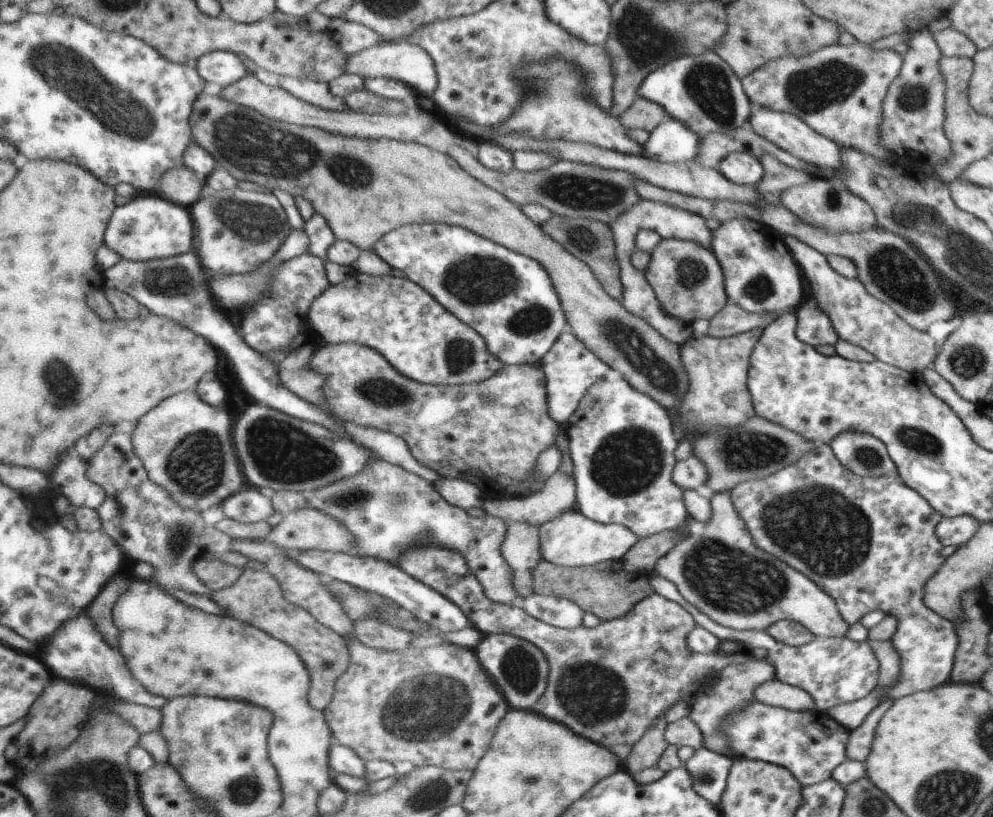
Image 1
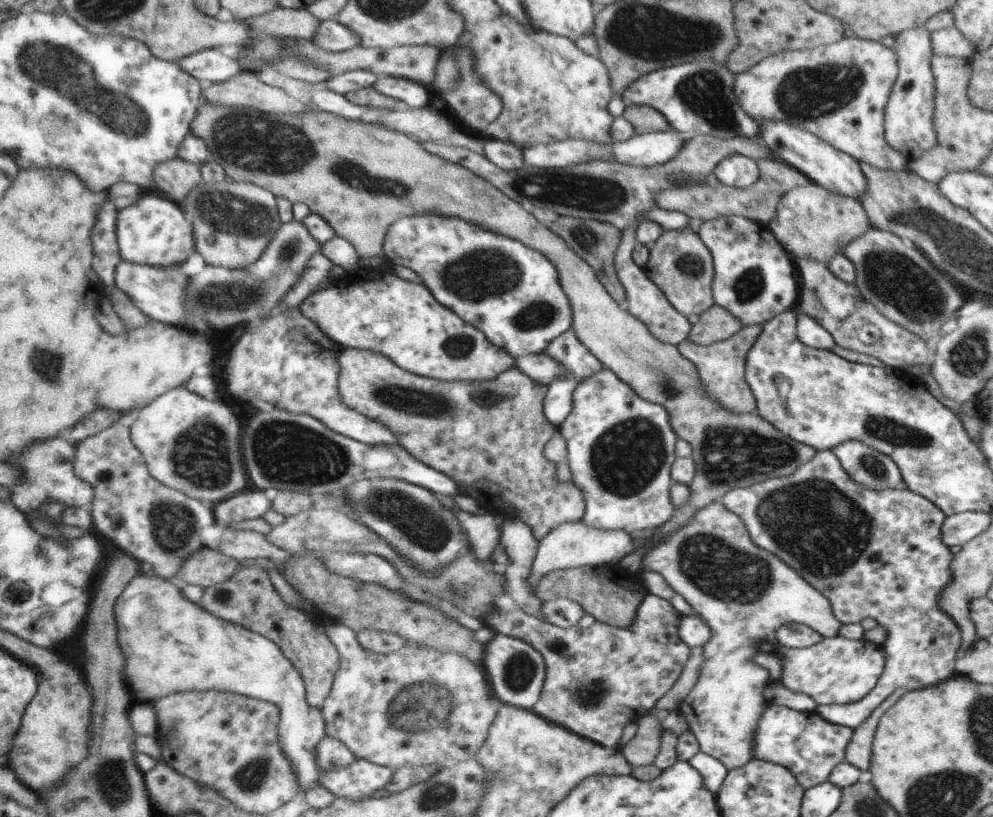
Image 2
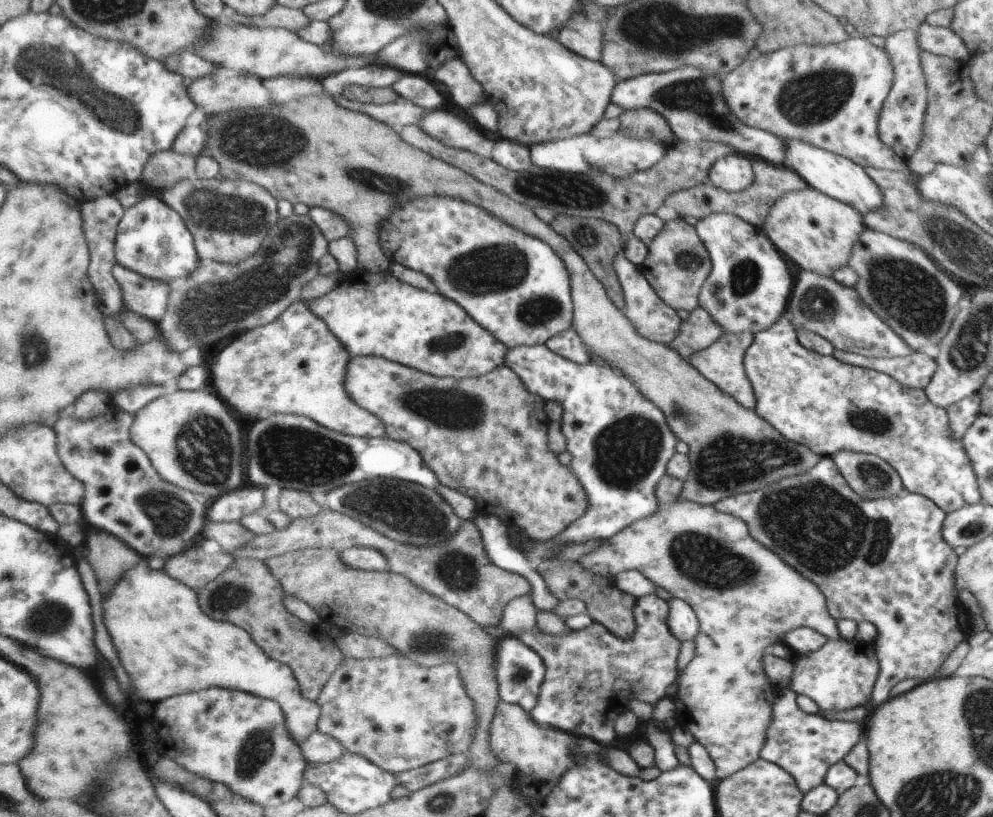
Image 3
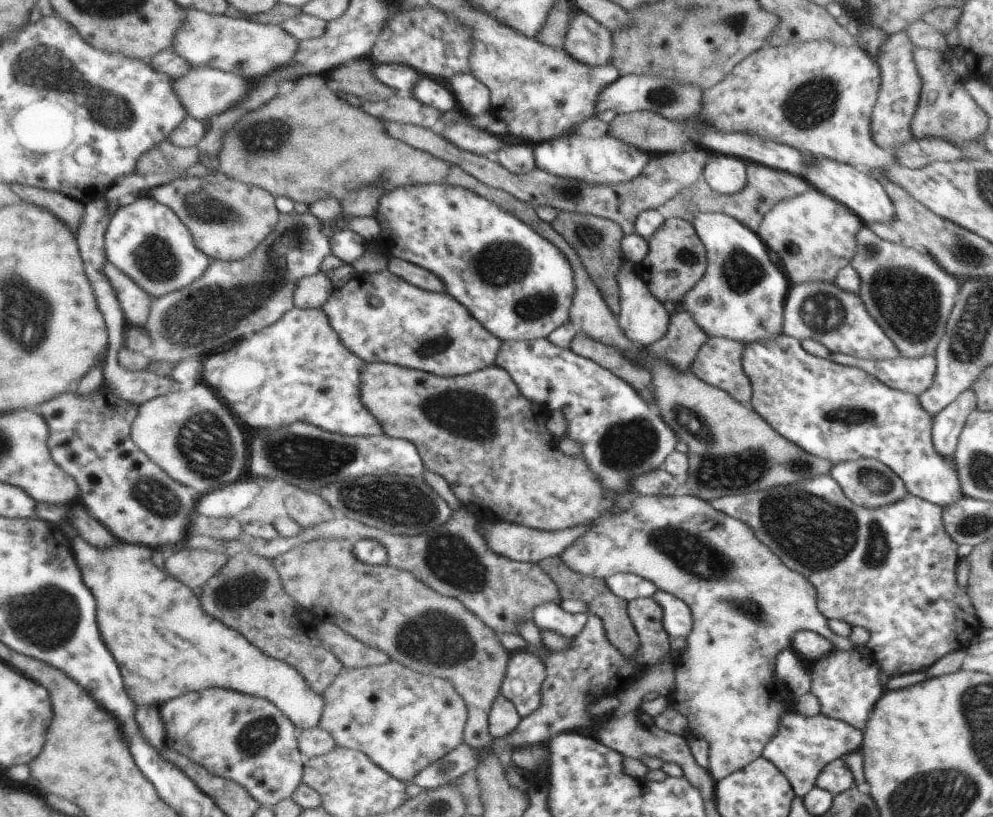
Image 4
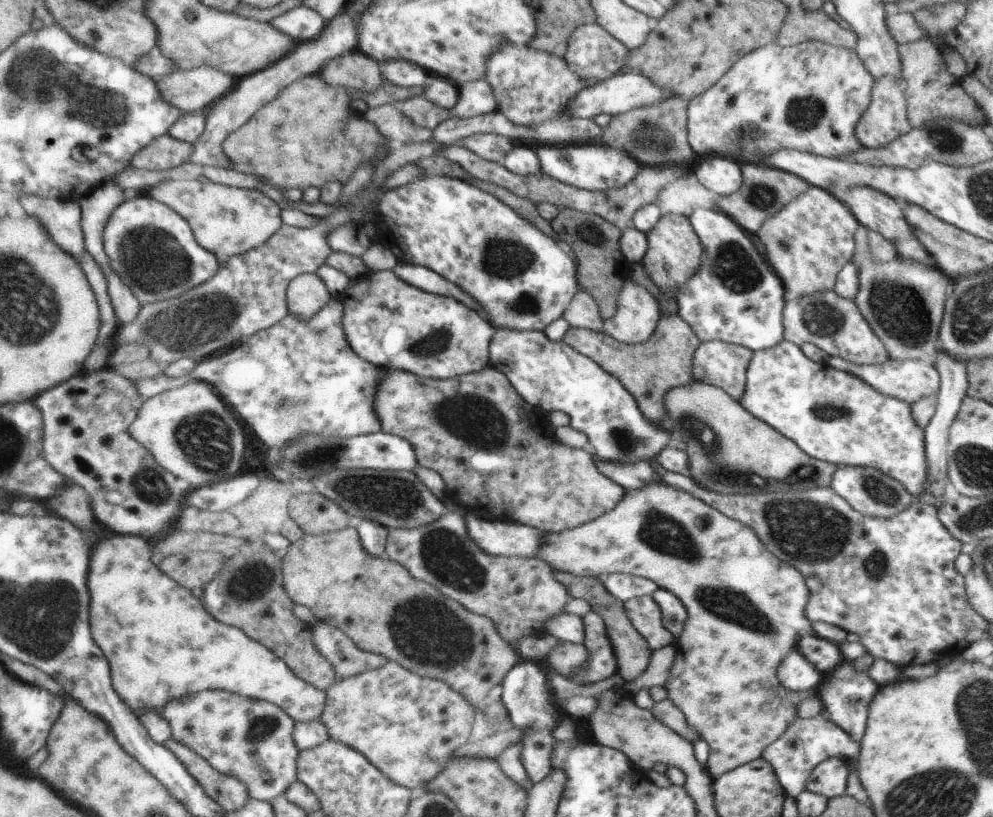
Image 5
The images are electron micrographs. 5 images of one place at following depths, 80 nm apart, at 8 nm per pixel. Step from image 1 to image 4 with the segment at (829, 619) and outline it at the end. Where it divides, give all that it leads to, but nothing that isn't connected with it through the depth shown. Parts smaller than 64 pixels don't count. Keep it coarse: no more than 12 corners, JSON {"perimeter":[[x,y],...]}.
{"perimeter":[[637,495],[557,557],[689,608],[669,702],[713,782],[761,756],[814,586],[703,499]]}

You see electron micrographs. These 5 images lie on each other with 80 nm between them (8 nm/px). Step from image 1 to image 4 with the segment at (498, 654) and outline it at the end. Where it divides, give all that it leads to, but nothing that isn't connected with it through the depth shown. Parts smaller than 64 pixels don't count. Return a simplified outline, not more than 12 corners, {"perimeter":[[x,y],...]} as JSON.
{"perimeter":[[526,650],[510,653],[501,692],[519,717],[539,708],[545,668]]}

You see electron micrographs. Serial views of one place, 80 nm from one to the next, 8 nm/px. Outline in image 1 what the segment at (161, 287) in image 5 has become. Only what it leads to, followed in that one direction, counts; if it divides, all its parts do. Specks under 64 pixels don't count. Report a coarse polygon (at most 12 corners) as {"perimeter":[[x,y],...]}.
{"perimeter":[[161,194],[116,207],[104,240],[130,261],[190,253],[191,210]]}

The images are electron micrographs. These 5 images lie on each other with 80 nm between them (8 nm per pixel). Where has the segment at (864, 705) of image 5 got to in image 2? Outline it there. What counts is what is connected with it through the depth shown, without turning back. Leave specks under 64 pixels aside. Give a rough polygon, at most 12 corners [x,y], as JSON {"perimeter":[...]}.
{"perimeter":[[839,634],[804,649],[773,638],[780,684],[816,705],[873,690],[882,649]]}

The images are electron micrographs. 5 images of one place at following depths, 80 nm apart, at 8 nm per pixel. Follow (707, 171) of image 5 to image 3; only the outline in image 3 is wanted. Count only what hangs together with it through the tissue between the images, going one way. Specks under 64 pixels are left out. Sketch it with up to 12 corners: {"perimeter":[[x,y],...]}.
{"perimeter":[[735,152],[717,159],[707,181],[727,192],[752,183],[751,159]]}

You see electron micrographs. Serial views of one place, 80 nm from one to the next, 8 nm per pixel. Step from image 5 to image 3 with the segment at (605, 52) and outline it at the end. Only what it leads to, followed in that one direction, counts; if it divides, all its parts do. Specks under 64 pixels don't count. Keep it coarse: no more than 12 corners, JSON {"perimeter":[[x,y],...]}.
{"perimeter":[[579,11],[557,42],[581,58],[602,58],[605,29]]}

